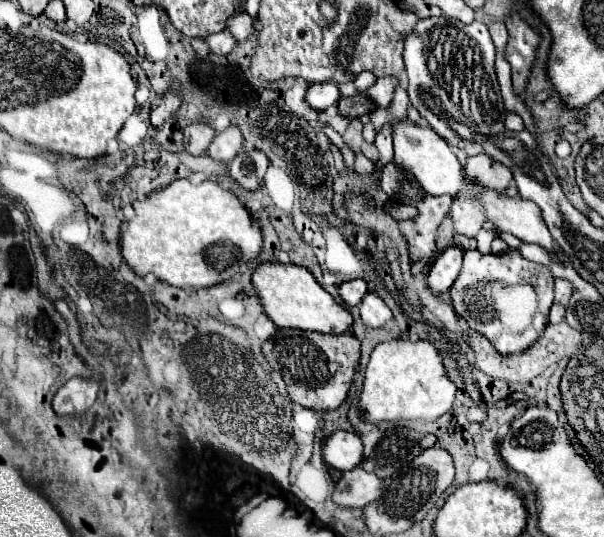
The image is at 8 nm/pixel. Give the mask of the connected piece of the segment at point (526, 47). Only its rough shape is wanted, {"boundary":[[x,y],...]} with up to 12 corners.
{"boundary":[[519,17],[507,21],[505,59],[523,95],[539,35]]}

